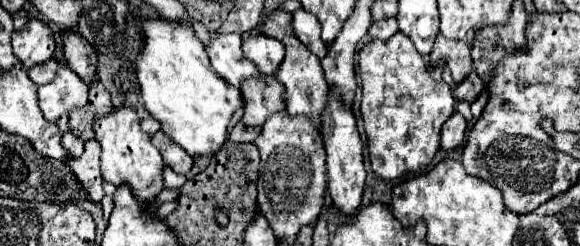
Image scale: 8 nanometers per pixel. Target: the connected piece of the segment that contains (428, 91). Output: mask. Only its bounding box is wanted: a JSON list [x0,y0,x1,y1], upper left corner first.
[359,32,453,180]

